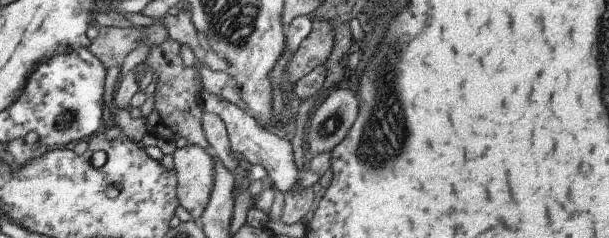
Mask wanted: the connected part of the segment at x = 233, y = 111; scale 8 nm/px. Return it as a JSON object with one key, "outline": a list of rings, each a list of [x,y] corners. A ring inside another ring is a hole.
{"outline":[[[203,89],[200,91],[202,98],[199,99],[202,109],[217,113],[225,123],[233,152],[240,152],[245,157],[246,162],[251,165],[261,165],[267,169],[269,179],[272,180],[273,187],[283,193],[288,193],[294,189],[316,188],[321,174],[308,170],[299,171],[293,158],[293,147],[290,140],[270,133],[264,129],[249,112],[242,111],[239,107],[226,101],[225,99],[213,96]]]}

